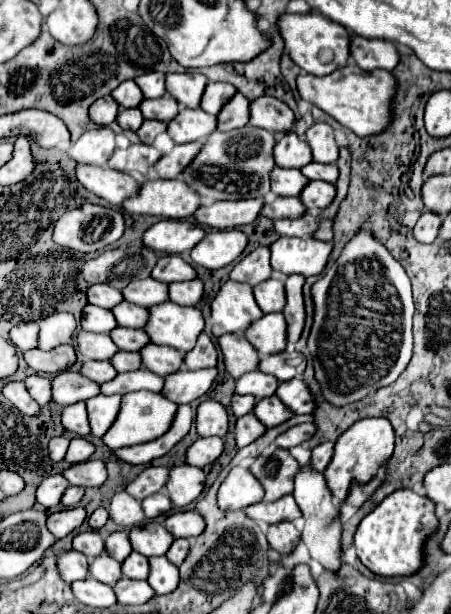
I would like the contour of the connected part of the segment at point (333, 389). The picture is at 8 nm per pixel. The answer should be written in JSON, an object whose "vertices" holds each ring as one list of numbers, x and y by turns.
{"vertices":[[362,229,346,243,338,261,312,287,314,325,308,337,308,349,314,359,316,379,322,395,332,405,348,405,364,399,370,391,394,383,412,357,412,289,404,267,378,243,370,231]]}

